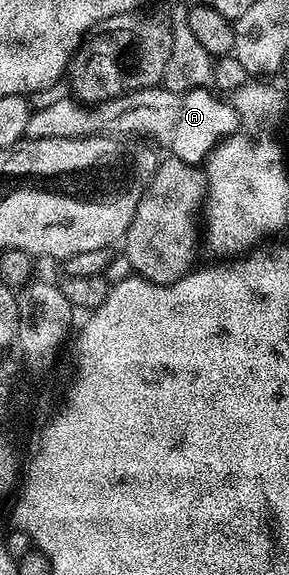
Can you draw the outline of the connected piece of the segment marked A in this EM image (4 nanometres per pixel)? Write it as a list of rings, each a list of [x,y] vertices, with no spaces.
[[[158,84],[96,104],[86,104],[72,96],[42,110],[34,109],[27,120],[25,137],[83,138],[134,134],[137,138],[165,138],[172,157],[197,166],[224,137],[236,133],[240,127],[240,114],[232,103],[223,102],[211,93],[208,89],[175,93]]]

